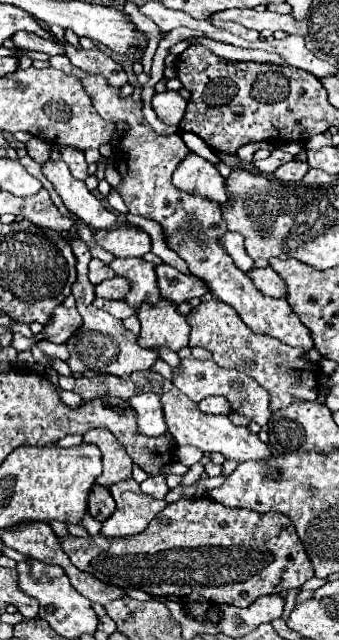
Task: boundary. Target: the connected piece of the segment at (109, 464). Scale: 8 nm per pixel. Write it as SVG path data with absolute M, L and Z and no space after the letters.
M107 428L89 430L83 442L97 444L99 450L103 452L103 474L97 478L97 484L109 488L113 482L131 476L131 466L133 466L131 456Z

